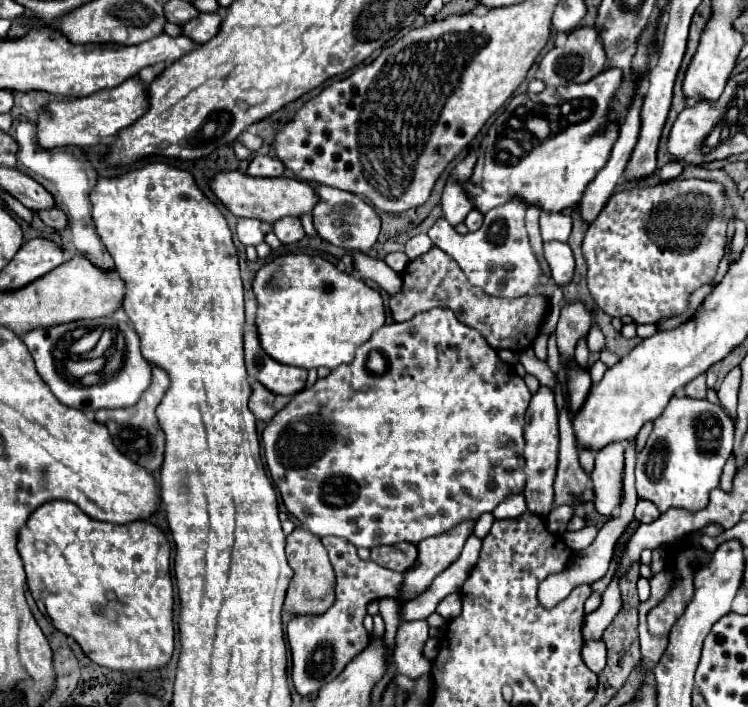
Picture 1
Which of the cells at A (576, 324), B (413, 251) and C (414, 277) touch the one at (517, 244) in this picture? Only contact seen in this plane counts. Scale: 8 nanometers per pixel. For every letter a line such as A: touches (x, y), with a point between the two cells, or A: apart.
A: touches (559, 315)
B: touches (430, 239)
C: touches (492, 294)

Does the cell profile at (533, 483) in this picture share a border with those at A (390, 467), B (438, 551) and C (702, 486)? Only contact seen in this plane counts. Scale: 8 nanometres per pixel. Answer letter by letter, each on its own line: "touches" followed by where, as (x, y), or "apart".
A: touches (524, 443)
B: apart
C: apart

